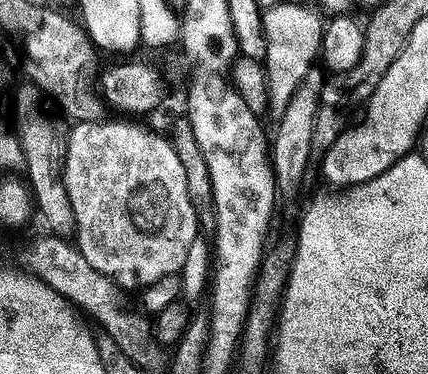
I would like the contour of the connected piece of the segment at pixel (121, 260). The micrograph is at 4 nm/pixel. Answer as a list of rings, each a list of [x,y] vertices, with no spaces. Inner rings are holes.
[[[90,122],[77,123],[70,132],[67,146],[67,158],[64,164],[64,184],[67,188],[70,204],[72,206],[75,224],[76,224],[76,245],[90,266],[104,274],[104,276],[112,279],[119,287],[126,292],[137,290],[142,292],[166,277],[184,272],[187,266],[192,250],[200,237],[201,227],[198,220],[198,214],[191,199],[188,180],[186,178],[186,169],[182,165],[180,156],[178,156],[173,143],[166,137],[161,138],[160,135],[146,130],[136,124],[124,124],[122,122]]]

